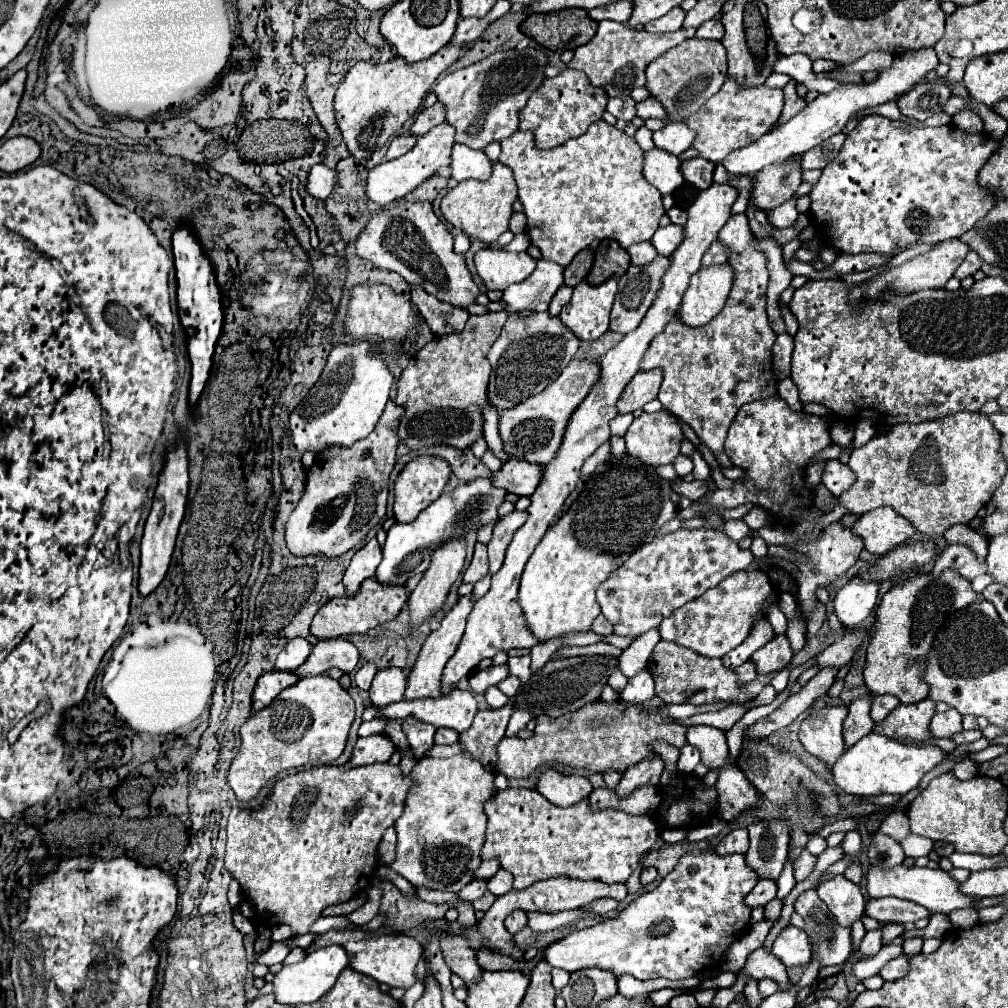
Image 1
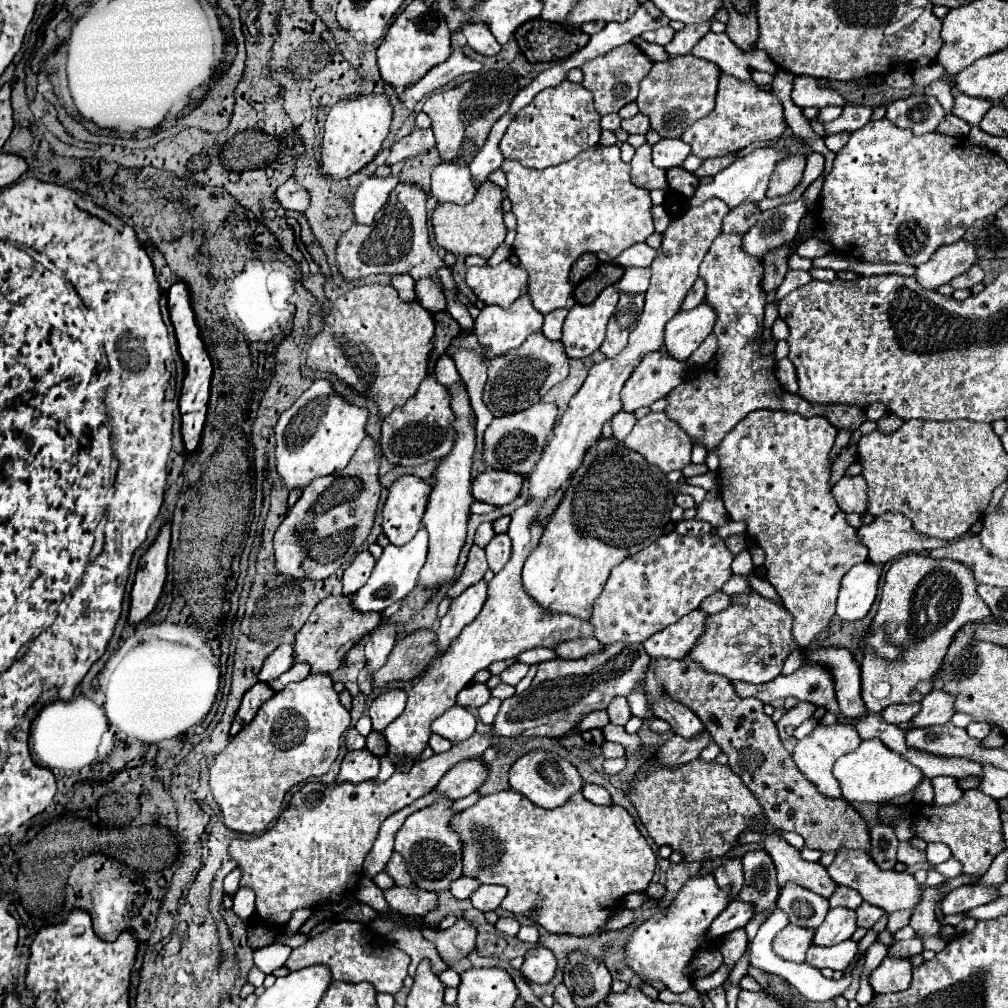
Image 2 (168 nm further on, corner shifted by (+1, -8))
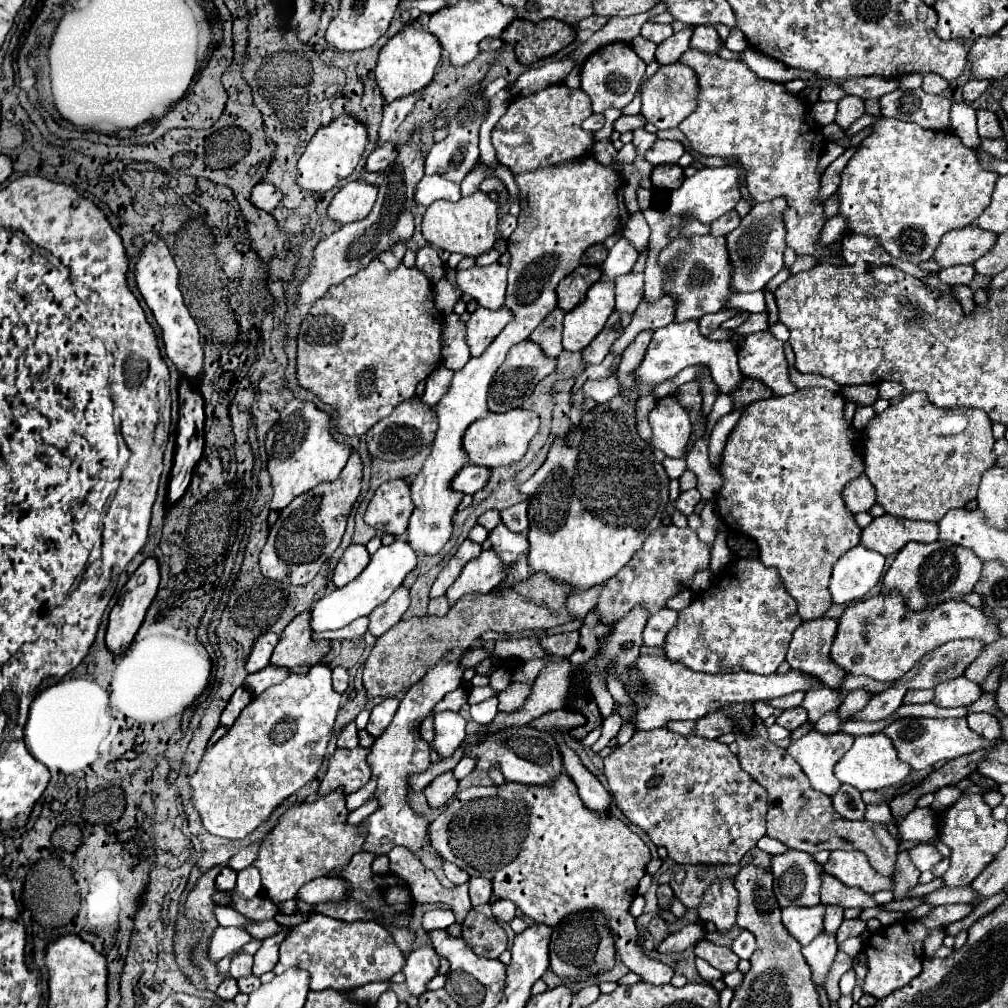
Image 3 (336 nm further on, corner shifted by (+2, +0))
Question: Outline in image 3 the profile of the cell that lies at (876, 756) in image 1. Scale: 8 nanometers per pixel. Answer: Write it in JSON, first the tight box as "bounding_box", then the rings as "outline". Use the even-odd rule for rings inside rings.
{"bounding_box":[835,732,911,792],"outline":[[[883,732],[855,738],[851,750],[839,760],[839,764],[835,768],[835,776],[843,784],[849,784],[849,786],[857,788],[859,792],[881,790],[881,788],[901,784],[909,776],[909,772],[911,772],[911,768],[907,764],[901,764],[901,760],[897,760],[897,754],[893,752],[893,744],[889,744],[889,738]]]}

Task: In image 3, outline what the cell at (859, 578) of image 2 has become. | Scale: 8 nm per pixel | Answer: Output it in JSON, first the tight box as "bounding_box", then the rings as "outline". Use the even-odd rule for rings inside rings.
{"bounding_box":[829,544,885,604],"outline":[[[863,544],[847,550],[833,568],[829,590],[835,604],[861,600],[881,578],[885,556],[865,548]]]}

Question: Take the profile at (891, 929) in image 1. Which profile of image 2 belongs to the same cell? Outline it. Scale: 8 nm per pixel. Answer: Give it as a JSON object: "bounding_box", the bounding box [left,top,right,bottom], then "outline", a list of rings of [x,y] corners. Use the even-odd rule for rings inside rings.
{"bounding_box":[888,912,912,934],"outline":[[[894,912],[894,914],[890,914],[888,932],[896,934],[898,930],[902,930],[910,922],[910,916],[912,916],[912,912]]]}

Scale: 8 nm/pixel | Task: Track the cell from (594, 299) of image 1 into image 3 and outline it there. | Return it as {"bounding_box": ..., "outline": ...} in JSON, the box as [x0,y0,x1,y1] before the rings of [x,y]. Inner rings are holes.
{"bounding_box":[563,280,615,352],"outline":[[[597,280],[589,290],[585,302],[565,314],[563,348],[581,352],[605,326],[615,306],[615,282]]]}

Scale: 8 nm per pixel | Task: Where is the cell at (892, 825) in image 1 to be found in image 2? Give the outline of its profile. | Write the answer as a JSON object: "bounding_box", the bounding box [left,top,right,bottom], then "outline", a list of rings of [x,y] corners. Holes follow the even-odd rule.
{"bounding_box":[898,840,926,866],"outline":[[[900,840],[900,844],[898,844],[898,860],[904,862],[904,864],[908,864],[908,866],[912,866],[916,862],[926,860],[926,854],[920,852],[920,850],[916,850],[916,848],[912,848],[910,840]]]}

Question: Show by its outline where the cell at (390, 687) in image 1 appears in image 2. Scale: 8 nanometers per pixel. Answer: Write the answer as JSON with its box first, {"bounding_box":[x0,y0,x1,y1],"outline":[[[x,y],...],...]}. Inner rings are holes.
{"bounding_box":[368,688,406,732],"outline":[[[392,688],[376,696],[368,708],[374,730],[382,732],[394,718],[402,714],[404,706],[406,706],[406,690],[402,688]]]}

